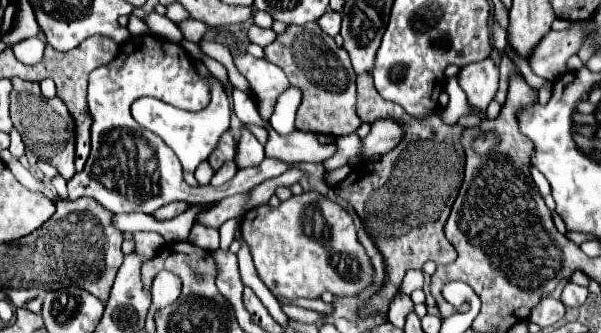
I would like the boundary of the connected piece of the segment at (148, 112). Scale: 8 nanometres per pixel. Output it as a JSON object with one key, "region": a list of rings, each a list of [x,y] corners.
{"region":[[[197,62],[195,70],[201,78],[205,78],[209,82],[209,92],[211,92],[211,102],[207,108],[199,110],[199,112],[187,112],[175,106],[169,106],[161,100],[155,98],[139,98],[133,102],[131,106],[131,114],[137,120],[137,124],[141,124],[143,128],[155,132],[159,138],[163,138],[163,142],[177,154],[177,158],[183,164],[183,170],[193,172],[203,160],[207,160],[213,150],[217,148],[221,136],[229,130],[231,126],[231,102],[229,96],[225,92],[225,88],[221,86],[221,82],[207,70],[205,64]]]}

